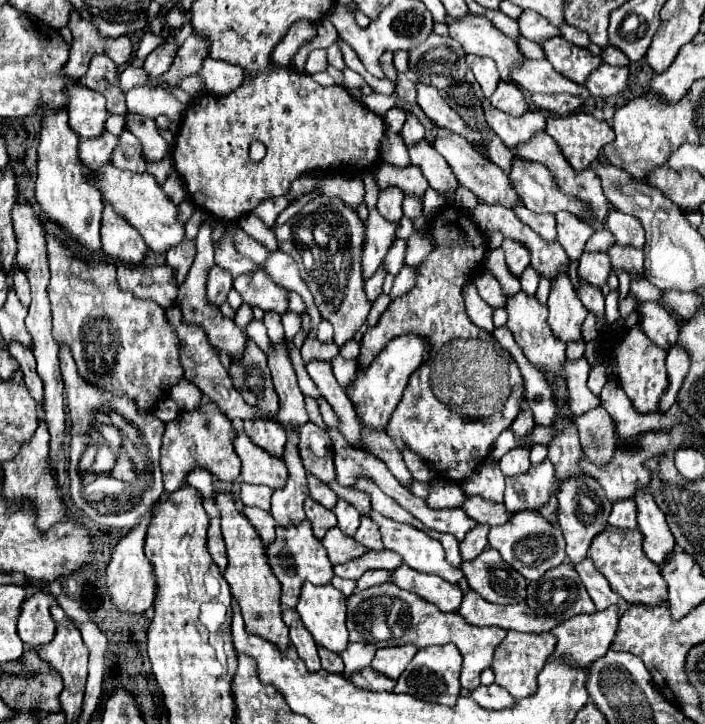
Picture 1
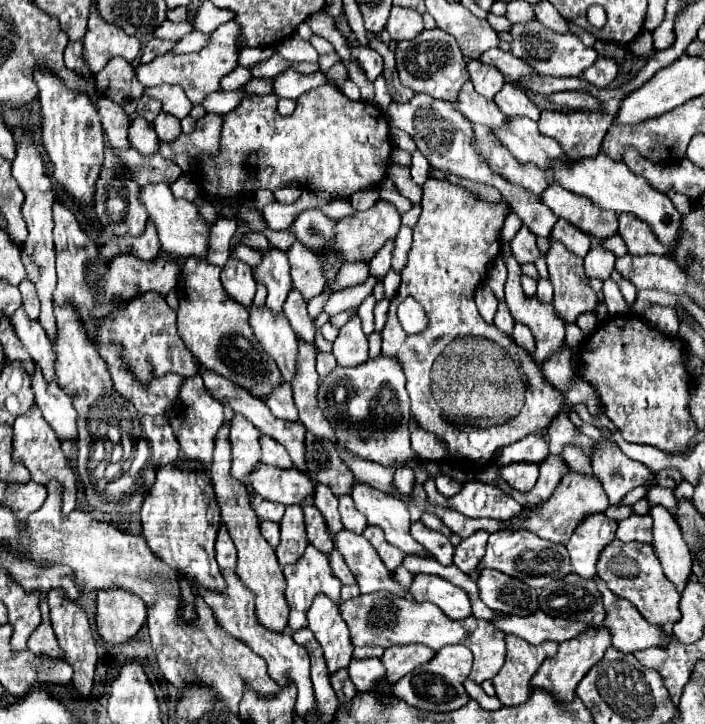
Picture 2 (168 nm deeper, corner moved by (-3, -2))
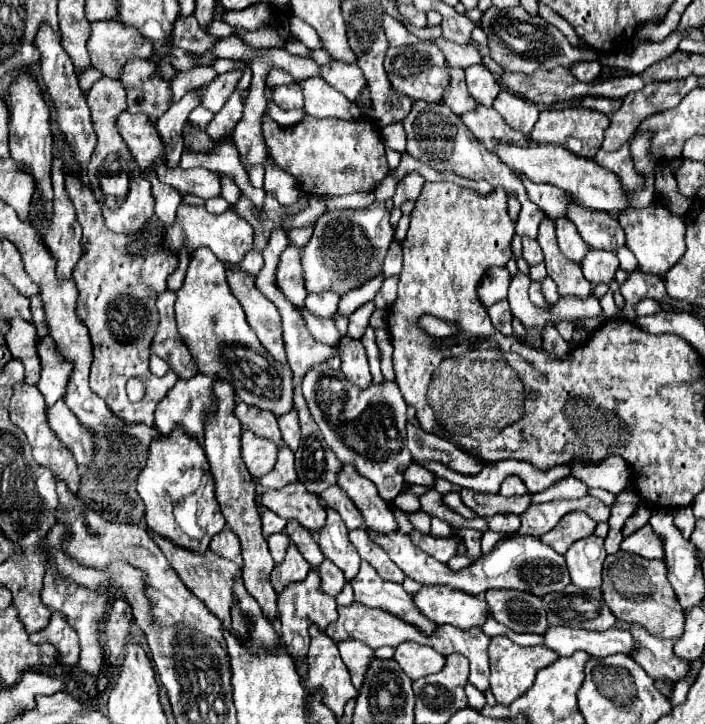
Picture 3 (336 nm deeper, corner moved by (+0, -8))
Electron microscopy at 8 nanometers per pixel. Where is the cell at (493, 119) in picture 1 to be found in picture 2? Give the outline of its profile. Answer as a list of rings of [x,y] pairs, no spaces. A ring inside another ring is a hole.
[[[470,81],[462,87],[458,107],[472,123],[498,127],[498,125],[506,125],[506,121],[510,121],[506,115],[502,115],[502,111],[496,107],[494,101],[476,93],[474,85]]]

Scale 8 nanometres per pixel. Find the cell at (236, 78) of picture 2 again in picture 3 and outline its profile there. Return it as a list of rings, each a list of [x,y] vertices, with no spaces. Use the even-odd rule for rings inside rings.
[[[281,85],[273,89],[273,99],[281,109],[299,109],[303,107],[303,91],[299,85]]]

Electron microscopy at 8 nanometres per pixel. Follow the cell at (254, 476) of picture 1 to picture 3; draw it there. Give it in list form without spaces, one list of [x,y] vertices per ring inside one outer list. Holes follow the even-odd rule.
[[[291,483],[279,491],[265,491],[261,503],[283,519],[297,519],[311,533],[319,533],[325,523],[325,507],[303,483]]]

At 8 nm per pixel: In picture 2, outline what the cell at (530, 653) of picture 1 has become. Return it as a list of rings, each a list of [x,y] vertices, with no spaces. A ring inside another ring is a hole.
[[[506,635],[506,663],[492,679],[496,687],[496,697],[502,701],[502,705],[526,703],[532,693],[530,679],[548,657],[554,657],[556,651],[558,643],[554,641],[530,645],[516,635]]]

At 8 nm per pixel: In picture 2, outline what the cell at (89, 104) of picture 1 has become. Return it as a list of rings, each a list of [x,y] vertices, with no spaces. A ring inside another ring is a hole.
[[[100,97],[96,101],[96,109],[98,109],[98,115],[102,117],[104,139],[116,149],[130,147],[128,135],[126,135],[128,125],[130,125],[130,117],[124,113],[124,109],[106,97]]]

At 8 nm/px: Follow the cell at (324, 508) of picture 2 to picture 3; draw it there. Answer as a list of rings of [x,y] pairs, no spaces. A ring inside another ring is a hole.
[[[327,511],[327,523],[319,533],[319,547],[323,551],[323,555],[333,561],[345,575],[347,581],[351,581],[357,571],[359,571],[359,555],[353,547],[353,543],[349,541],[349,529],[345,527],[345,523],[341,523],[339,515],[335,511]]]

